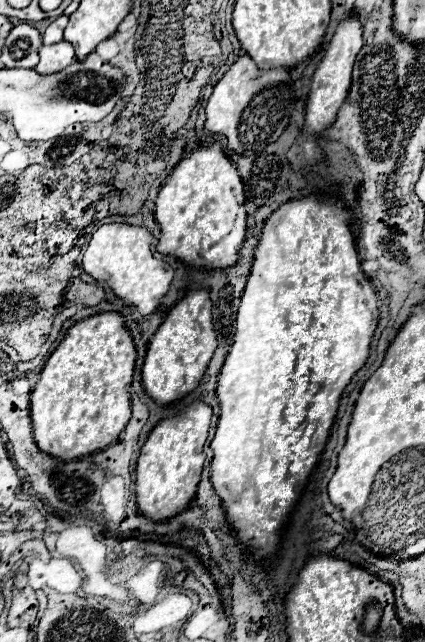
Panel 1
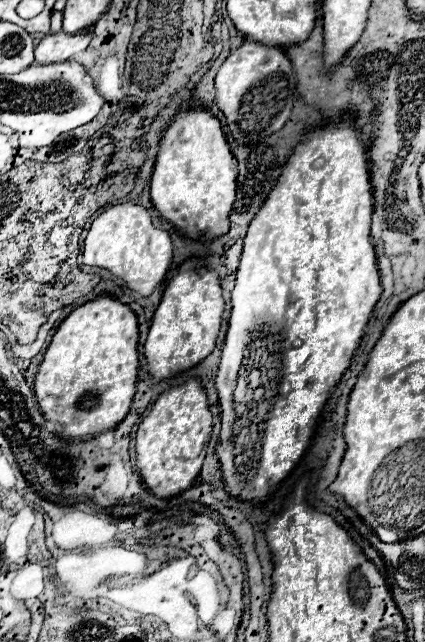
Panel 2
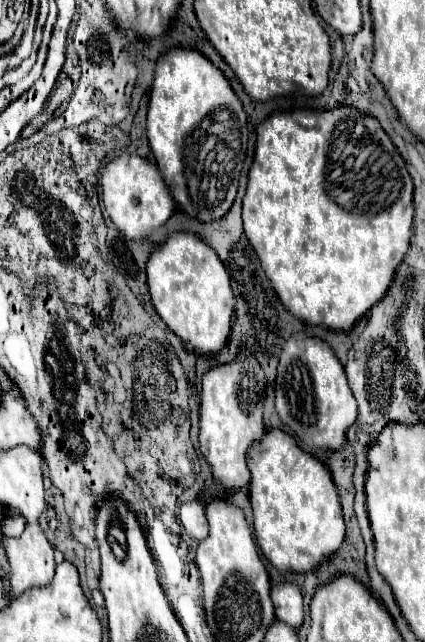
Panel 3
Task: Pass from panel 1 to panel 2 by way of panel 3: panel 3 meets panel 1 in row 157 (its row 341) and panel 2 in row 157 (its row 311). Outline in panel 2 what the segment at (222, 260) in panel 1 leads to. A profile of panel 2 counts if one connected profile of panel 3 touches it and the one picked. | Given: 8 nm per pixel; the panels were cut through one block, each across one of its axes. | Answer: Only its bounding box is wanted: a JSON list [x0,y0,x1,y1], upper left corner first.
[150,108,238,240]

